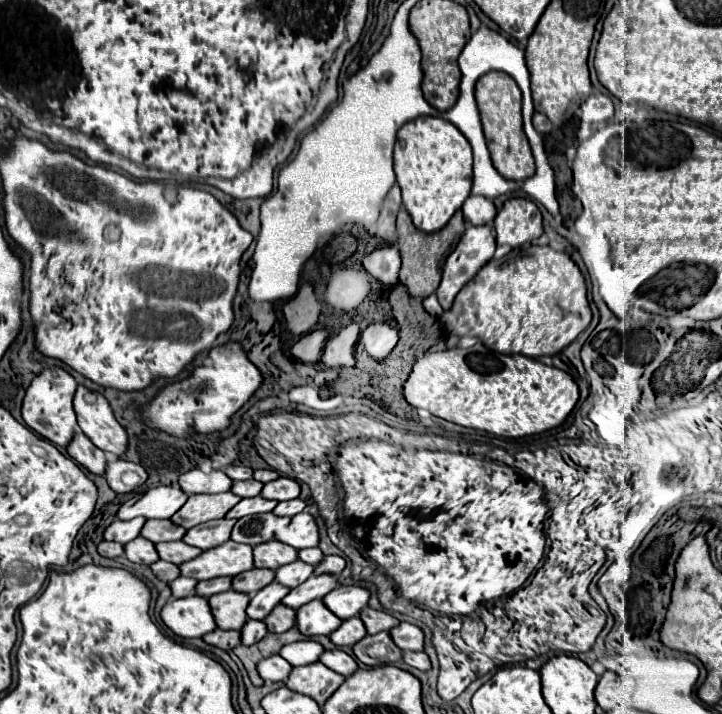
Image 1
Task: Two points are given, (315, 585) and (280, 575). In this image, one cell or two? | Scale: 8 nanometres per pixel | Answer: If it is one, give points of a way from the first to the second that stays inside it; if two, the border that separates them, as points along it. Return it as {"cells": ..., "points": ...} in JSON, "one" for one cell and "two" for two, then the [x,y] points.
{"cells":"two","points":[[289,589],[296,588],[296,586],[303,584],[304,582],[306,582],[306,580],[308,580],[308,578],[310,578],[310,576],[313,575]]}

